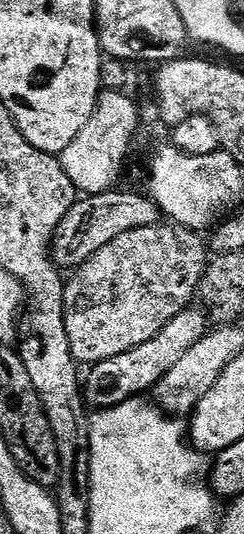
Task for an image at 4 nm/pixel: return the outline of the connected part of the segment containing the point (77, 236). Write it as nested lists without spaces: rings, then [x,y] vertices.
[[[115,188],[98,195],[81,197],[62,216],[62,224],[58,224],[56,235],[52,238],[52,261],[65,271],[71,272],[81,266],[94,252],[106,248],[110,240],[118,240],[122,232],[130,232],[134,228],[159,226],[162,213],[155,202],[148,196],[139,198],[136,194],[126,194],[122,188]]]

